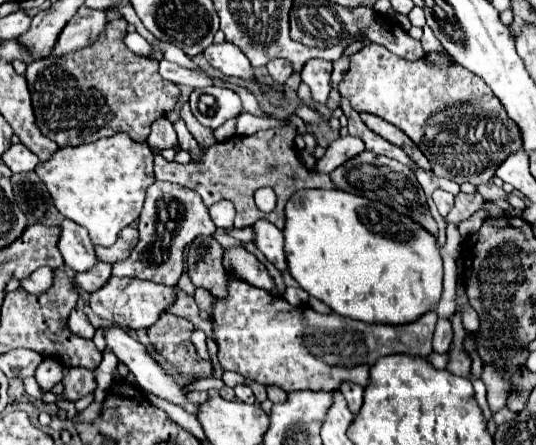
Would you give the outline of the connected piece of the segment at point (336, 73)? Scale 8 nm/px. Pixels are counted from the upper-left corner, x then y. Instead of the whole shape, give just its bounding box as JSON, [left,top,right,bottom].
[332,55,350,87]

